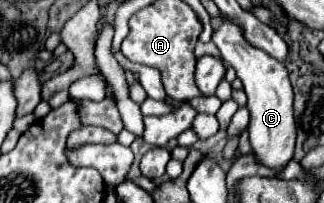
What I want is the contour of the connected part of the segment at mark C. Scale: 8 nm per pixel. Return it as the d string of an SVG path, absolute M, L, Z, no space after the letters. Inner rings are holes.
M223 20L223 26L213 34L213 44L219 48L225 64L231 64L237 72L237 78L243 82L247 94L247 110L251 114L249 138L255 160L271 170L281 172L295 152L295 118L293 118L293 90L289 84L287 70L283 62L273 60L269 54L253 48L241 36L241 28Z

